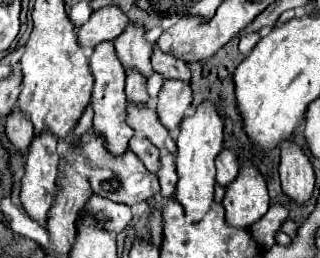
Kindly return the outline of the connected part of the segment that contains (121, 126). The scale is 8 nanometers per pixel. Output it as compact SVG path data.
M105 40L101 44L97 44L97 48L91 54L91 72L95 76L95 86L93 86L93 110L95 110L95 118L93 118L93 128L95 132L103 134L107 140L107 148L113 154L123 154L127 150L127 142L133 136L133 128L129 128L125 116L127 116L127 98L125 98L125 70L123 64L117 60L113 42Z

